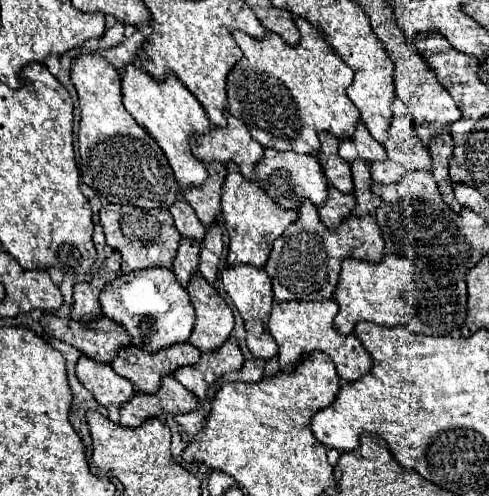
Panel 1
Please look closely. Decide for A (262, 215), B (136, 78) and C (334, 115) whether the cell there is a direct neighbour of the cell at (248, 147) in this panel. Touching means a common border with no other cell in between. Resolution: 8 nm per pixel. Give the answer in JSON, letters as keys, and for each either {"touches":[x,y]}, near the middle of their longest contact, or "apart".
{"A":{"touches":[240,172]},"B":{"touches":[191,147]},"C":{"touches":[247,129]}}

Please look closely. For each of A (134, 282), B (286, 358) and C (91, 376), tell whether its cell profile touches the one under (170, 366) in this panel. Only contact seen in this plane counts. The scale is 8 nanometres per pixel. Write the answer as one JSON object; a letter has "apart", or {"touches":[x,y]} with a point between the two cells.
{"A":{"touches":[158,350]},"B":"apart","C":{"touches":[123,377]}}

